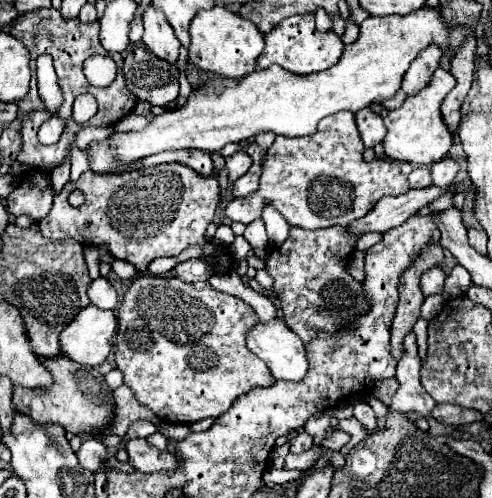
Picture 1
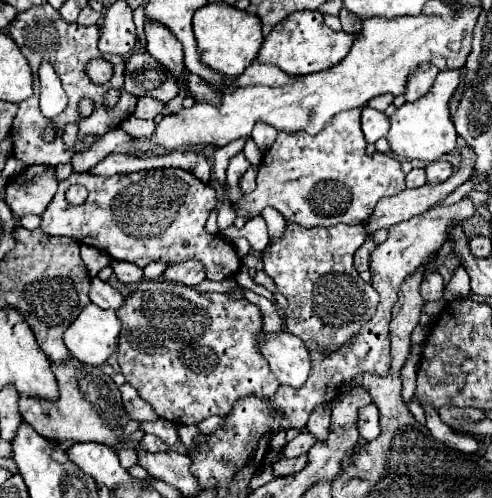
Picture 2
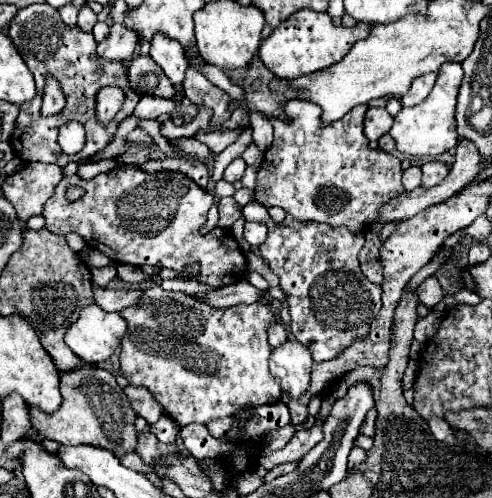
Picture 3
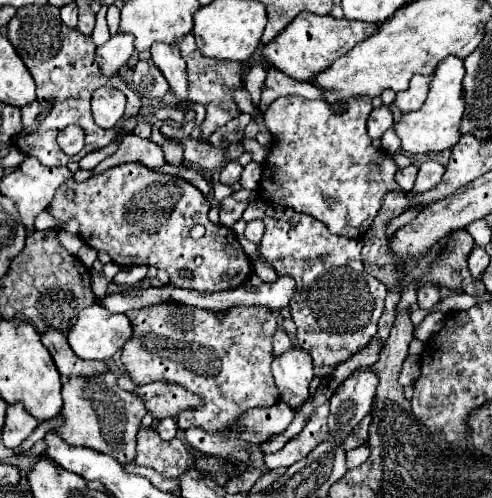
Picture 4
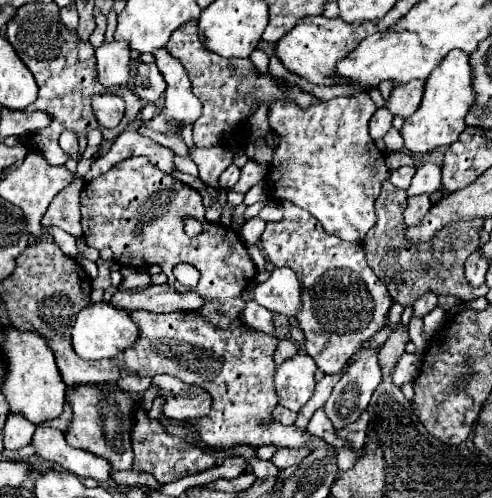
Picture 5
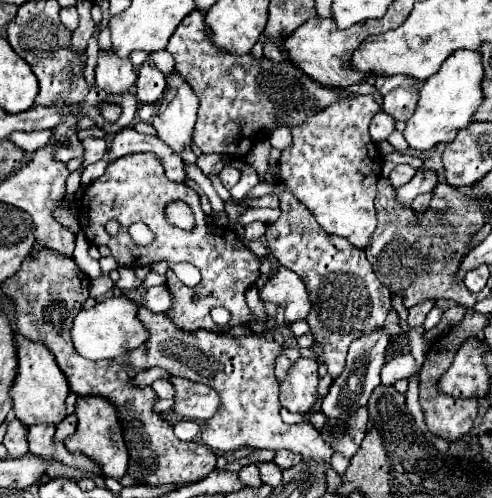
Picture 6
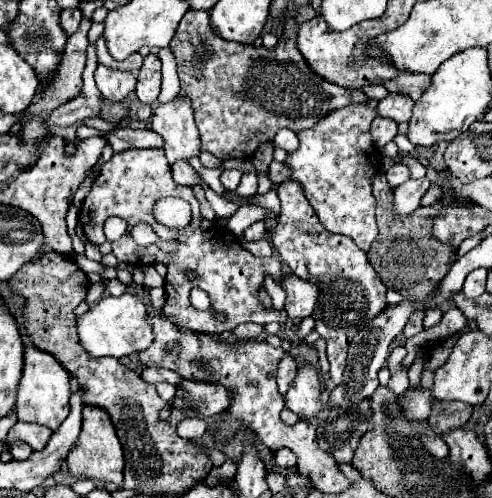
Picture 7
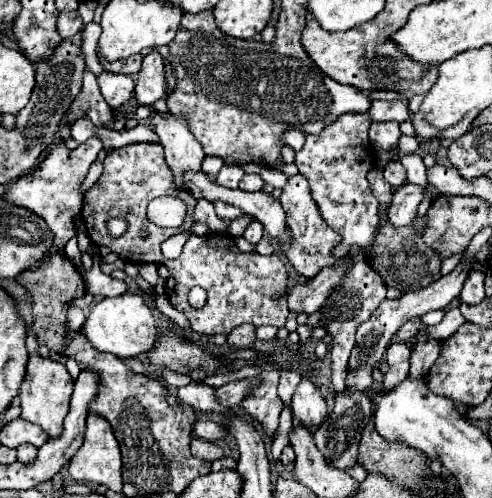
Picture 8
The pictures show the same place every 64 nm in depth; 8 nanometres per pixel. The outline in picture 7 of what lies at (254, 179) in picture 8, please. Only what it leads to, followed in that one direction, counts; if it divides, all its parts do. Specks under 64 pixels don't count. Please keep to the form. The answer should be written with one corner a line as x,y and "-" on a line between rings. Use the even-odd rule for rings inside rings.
254,172
242,174
242,180
240,180
236,192
240,192
242,196
254,196
256,190
258,190
258,176

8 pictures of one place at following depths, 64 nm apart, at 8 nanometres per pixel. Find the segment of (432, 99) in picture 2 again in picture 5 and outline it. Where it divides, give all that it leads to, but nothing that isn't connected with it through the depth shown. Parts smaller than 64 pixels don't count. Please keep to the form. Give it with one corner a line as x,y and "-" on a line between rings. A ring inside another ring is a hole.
450,52
440,68
432,72
432,76
426,80
424,96
420,102
420,108
404,120
404,126
400,130
404,138
404,146
410,152
428,152
438,146
450,146
458,140
458,134
464,130
464,118
472,110
472,104
476,100
476,92
472,88
472,64
468,52

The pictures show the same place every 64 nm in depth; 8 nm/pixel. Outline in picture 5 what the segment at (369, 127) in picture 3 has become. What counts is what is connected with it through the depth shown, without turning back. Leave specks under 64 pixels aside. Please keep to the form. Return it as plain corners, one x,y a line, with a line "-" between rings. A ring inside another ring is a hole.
378,108
376,114
370,118
370,136
372,140
380,140
392,128
392,114
388,108

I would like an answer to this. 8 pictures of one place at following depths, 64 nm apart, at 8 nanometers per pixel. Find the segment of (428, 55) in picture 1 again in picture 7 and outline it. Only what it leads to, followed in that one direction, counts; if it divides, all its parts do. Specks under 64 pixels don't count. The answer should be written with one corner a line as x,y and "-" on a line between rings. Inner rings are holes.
390,94
384,100
378,102
378,116
382,118
390,118
394,122
408,122
412,116
412,106
414,102
408,96
400,96
400,94

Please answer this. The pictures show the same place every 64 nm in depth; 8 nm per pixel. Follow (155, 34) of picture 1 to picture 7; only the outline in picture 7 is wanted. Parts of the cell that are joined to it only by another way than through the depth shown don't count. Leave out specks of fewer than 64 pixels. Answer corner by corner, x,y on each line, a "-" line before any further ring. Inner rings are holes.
176,98
164,106
156,106
150,126
164,138
164,150
170,164
180,160
190,162
190,158
200,156
200,136
188,100

